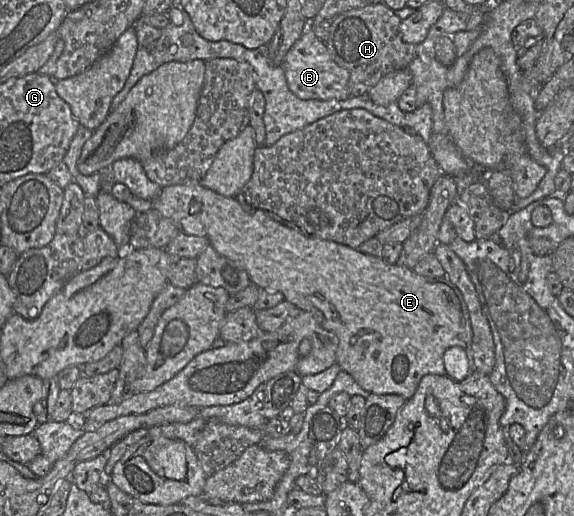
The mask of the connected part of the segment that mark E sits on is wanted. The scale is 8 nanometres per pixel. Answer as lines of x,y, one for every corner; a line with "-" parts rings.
191,181
185,184
163,187
160,195
153,200
153,209
163,217
172,220
181,230
188,235
203,236
209,240
209,244
221,255
235,261
244,268
251,279
251,282
260,288
270,291
279,291
284,294
285,300
295,304
301,310
311,311
318,309
324,314
323,328
335,333
339,338
339,345
336,351
336,362
343,371
348,372
355,381
366,391
373,394
398,394
405,400
410,399
421,380
426,374
446,374
444,366
444,354
451,347
461,347
465,350
469,371
475,370
472,355
473,331
471,327
470,314
464,297
458,287
448,277
434,278
417,274
413,269
398,264
388,264
382,258
361,252
358,248
352,248
331,240
310,237
300,233
281,222
277,221
269,212
257,209
254,212
247,212
241,204
233,197
220,195
208,188
205,188
199,181

